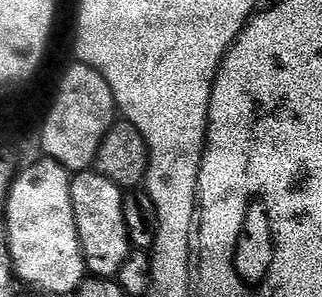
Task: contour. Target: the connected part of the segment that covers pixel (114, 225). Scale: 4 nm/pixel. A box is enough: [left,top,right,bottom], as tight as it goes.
[70,170,132,278]

